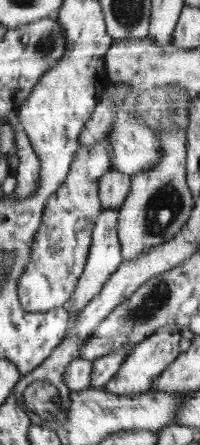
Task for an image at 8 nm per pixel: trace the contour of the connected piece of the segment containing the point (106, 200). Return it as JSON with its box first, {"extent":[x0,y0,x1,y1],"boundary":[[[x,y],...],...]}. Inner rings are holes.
{"extent":[99,169,132,209],"boundary":[[[111,169],[101,176],[99,194],[105,209],[120,209],[129,197],[132,187],[131,175]]]}

